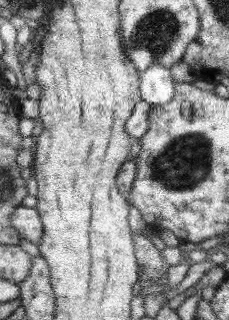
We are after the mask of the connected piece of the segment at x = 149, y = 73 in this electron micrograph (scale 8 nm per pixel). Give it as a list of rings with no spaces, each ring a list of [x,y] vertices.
[[[151,62],[140,72],[143,102],[151,107],[162,106],[172,100],[174,83],[169,70],[157,62]]]

